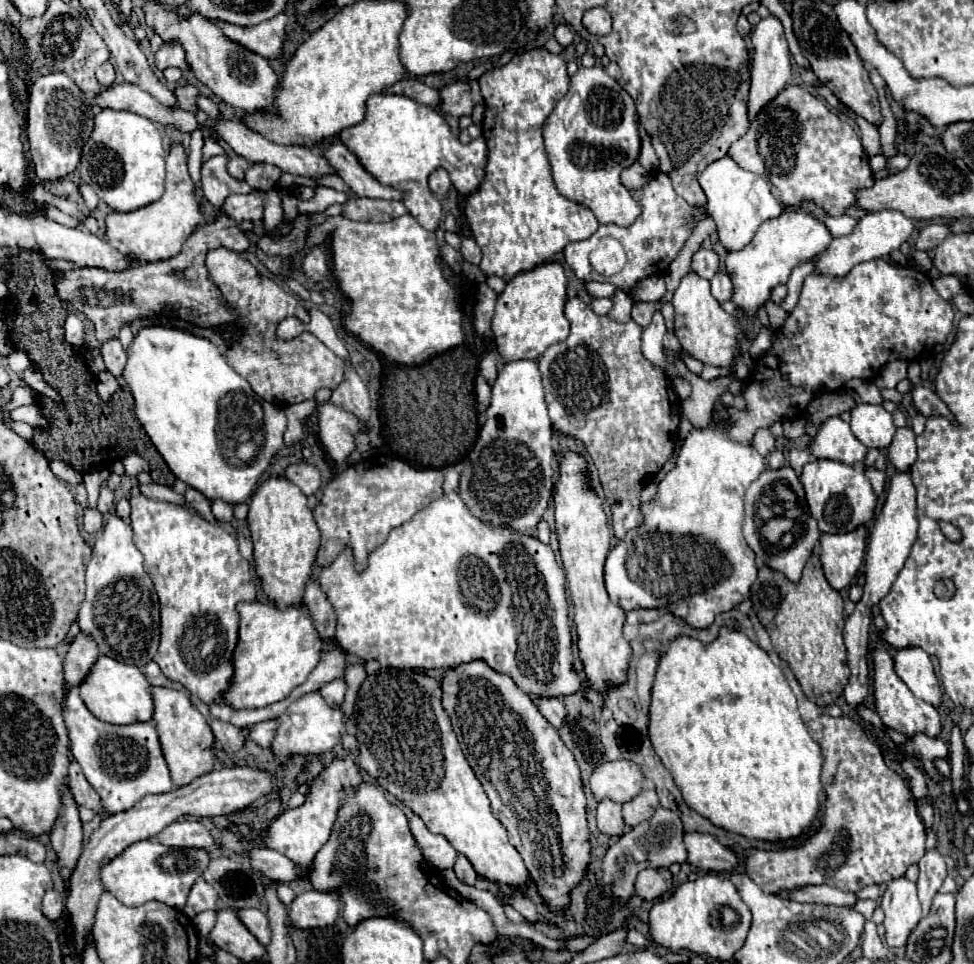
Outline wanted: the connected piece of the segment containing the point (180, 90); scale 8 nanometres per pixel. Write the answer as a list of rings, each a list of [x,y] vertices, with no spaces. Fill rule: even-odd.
[[[190,83],[178,85],[178,87],[174,89],[174,93],[176,93],[178,103],[180,103],[180,107],[182,107],[184,111],[190,111],[190,113],[196,113],[196,111],[198,111],[196,99],[200,97],[200,89],[198,89],[196,85],[190,85]]]

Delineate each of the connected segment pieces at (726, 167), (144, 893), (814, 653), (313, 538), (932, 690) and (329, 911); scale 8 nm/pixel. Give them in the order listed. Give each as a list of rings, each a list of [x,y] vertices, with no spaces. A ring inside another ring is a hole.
[[[732,157],[712,161],[700,175],[698,183],[708,197],[706,211],[716,221],[720,243],[728,251],[744,249],[752,241],[752,229],[758,229],[762,221],[770,219],[772,213],[782,213],[778,201],[770,193],[770,185],[762,175],[744,171]]]
[[[144,839],[144,841],[132,843],[124,853],[120,853],[116,859],[106,863],[100,875],[102,875],[104,889],[112,891],[128,907],[138,907],[146,901],[162,901],[182,911],[192,885],[204,873],[210,859],[212,859],[210,853],[204,849],[184,851],[184,849],[164,847],[156,841]]]
[[[812,555],[804,567],[800,583],[790,583],[782,573],[768,567],[758,571],[758,579],[750,589],[750,599],[758,621],[768,631],[774,651],[788,663],[804,695],[818,707],[832,705],[842,693],[850,677],[846,667],[846,647],[842,641],[844,631],[844,601],[824,577],[820,559]]]
[[[284,477],[264,481],[250,499],[248,527],[254,543],[256,575],[262,581],[266,597],[276,603],[276,607],[300,605],[320,547],[320,531],[308,509],[306,495]]]
[[[910,647],[910,649],[900,649],[894,657],[894,665],[896,665],[896,673],[898,677],[908,685],[908,689],[924,699],[926,703],[940,707],[942,703],[942,691],[940,691],[940,683],[934,675],[930,657],[926,651]]]
[[[306,891],[298,895],[288,907],[290,925],[296,929],[328,927],[336,921],[340,911],[340,897],[336,893]]]

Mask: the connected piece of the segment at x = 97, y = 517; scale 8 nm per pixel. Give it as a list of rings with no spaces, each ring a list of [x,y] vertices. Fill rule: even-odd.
[[[86,509],[82,523],[84,523],[84,529],[86,529],[90,535],[96,535],[96,533],[102,531],[104,515],[102,515],[98,509]]]

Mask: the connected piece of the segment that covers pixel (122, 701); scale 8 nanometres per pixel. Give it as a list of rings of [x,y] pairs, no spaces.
[[[100,655],[96,663],[90,667],[84,681],[80,683],[80,697],[92,711],[92,715],[96,715],[100,721],[114,725],[128,725],[152,719],[154,703],[148,687],[150,687],[148,679],[136,665],[126,665],[108,655]]]

